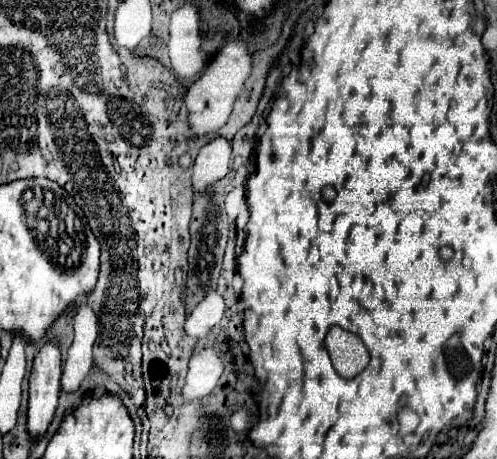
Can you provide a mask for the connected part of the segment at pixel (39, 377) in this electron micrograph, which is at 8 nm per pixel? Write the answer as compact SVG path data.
M57 342L43 344L33 360L33 370L29 376L29 420L27 430L33 440L37 440L49 426L57 396L61 390L61 350Z

